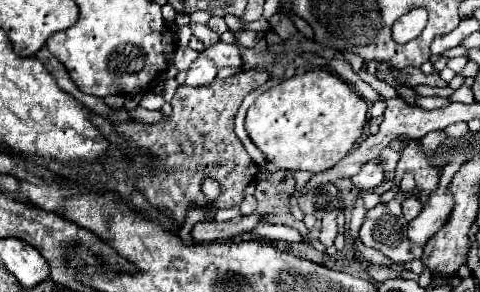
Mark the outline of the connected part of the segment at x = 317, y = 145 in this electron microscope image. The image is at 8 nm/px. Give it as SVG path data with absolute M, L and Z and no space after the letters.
M317 68L317 70L309 70L301 76L287 78L281 84L265 90L253 102L253 106L247 110L245 130L247 130L249 138L253 140L253 144L275 166L285 168L285 170L307 170L311 174L317 174L317 172L323 172L323 170L335 166L345 154L349 154L353 144L363 134L365 122L367 122L365 100L359 98L355 92L351 92L351 88L341 78L337 78L335 74L331 74L325 68Z

